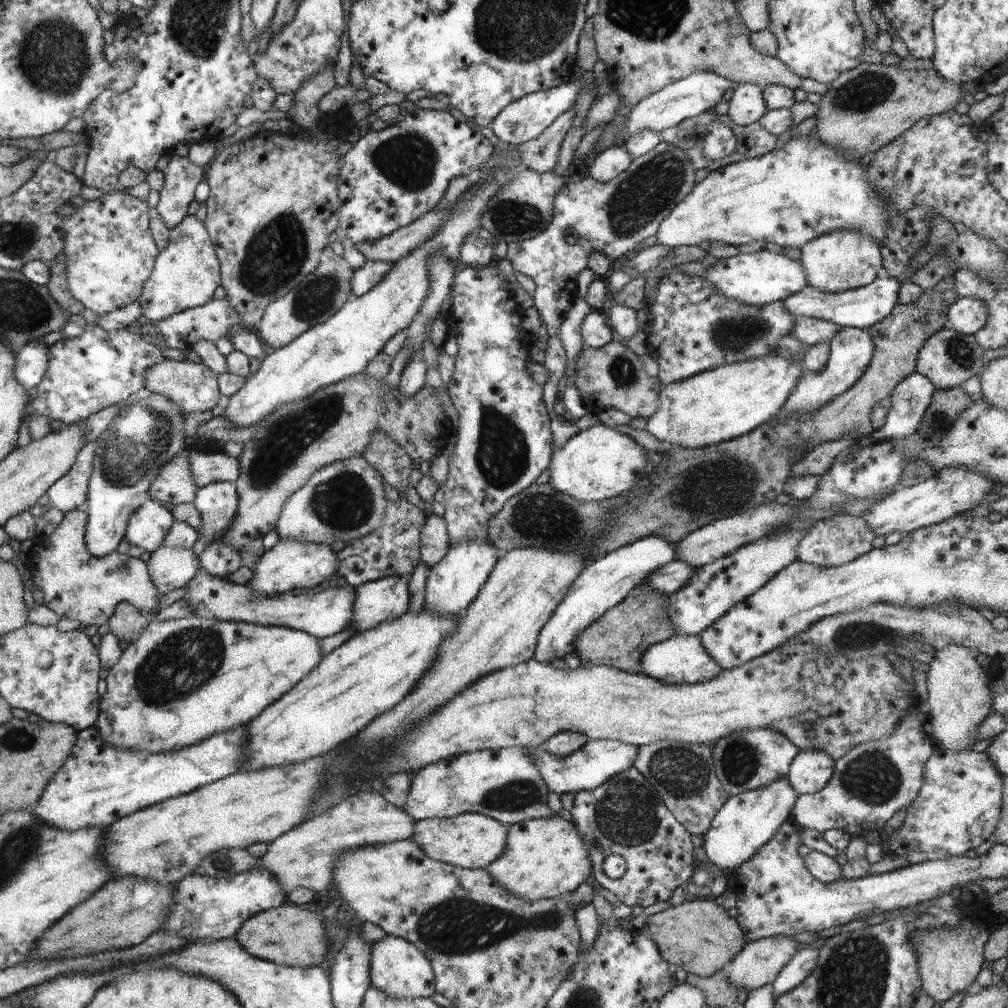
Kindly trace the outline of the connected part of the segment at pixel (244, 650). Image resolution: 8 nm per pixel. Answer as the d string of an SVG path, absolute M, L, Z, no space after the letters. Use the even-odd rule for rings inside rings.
M188 615L183 619L153 620L151 619L146 629L138 637L136 643L129 643L121 654L119 661L110 669L107 682L107 690L102 696L99 721L95 727L105 743L120 749L130 749L150 754L172 753L198 744L212 735L231 731L236 727L248 725L263 713L267 706L274 705L280 697L288 693L299 684L308 673L317 668L320 660L320 646L314 635L304 631L297 631L288 627L262 626L243 622L219 621L205 619L194 615Z

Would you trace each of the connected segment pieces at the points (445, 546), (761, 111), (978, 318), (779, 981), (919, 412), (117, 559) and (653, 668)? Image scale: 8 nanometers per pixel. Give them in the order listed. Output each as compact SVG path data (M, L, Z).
M431 514L426 517L422 530L422 551L420 558L424 564L431 569L438 565L451 548L450 531L447 529L447 522L444 517Z
M740 83L729 101L727 115L737 125L746 126L759 122L768 110L762 88L752 83Z
M959 297L947 312L948 327L967 335L975 335L986 319L984 304L974 297Z
M802 946L794 956L781 968L776 980L771 984L775 1000L781 994L797 987L814 970L819 955L819 949Z
M912 373L901 380L891 392L891 407L885 425L870 434L870 442L902 439L920 426L920 421L930 406L935 386L928 377Z
M74 509L66 512L51 535L37 534L32 539L32 548L22 564L31 586L42 592L43 604L59 618L79 620L82 628L102 626L119 602L132 603L151 616L158 610L161 594L149 577L147 563L117 550L105 557L92 556L87 549L86 522L87 511Z
M672 635L665 641L653 644L645 650L641 660L642 673L669 685L698 684L708 682L722 672L722 667L703 647L700 637Z

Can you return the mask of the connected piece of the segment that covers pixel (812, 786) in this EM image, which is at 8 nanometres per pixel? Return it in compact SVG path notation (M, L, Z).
M799 751L789 766L787 777L797 794L814 794L828 784L834 767L835 760L825 752Z

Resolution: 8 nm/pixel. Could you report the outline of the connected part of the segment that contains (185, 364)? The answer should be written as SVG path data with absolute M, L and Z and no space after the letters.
M172 359L159 362L148 372L145 387L150 392L157 392L171 398L186 414L192 411L211 410L221 397L217 374L203 362Z

